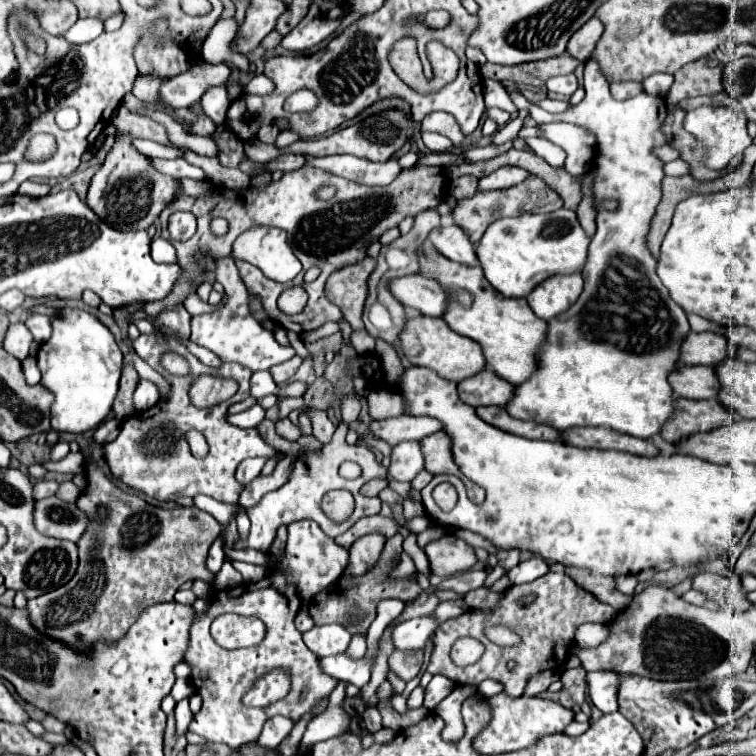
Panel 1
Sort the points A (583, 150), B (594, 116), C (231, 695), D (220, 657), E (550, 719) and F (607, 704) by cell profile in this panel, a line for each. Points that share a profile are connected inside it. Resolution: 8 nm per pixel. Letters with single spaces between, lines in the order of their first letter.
A
B
C D
E
F

